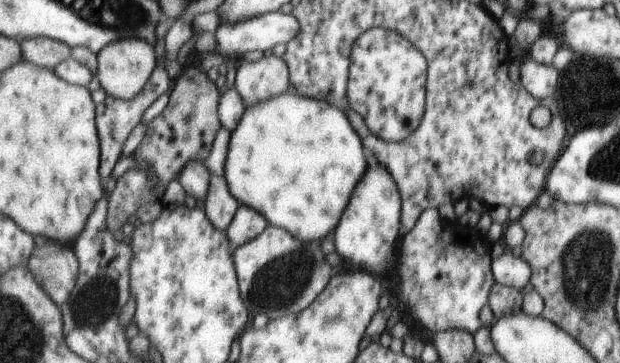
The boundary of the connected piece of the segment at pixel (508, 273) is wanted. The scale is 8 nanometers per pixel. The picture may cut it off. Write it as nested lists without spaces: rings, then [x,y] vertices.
[[[509,249],[493,259],[493,274],[498,283],[521,290],[526,289],[529,278],[532,278],[532,268],[525,259],[513,256]]]

